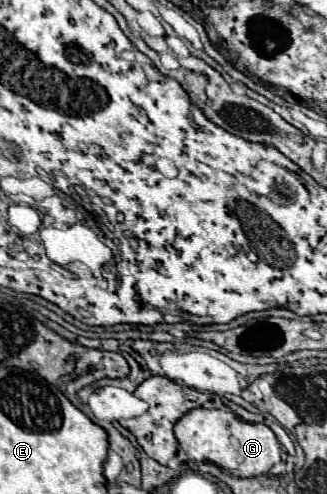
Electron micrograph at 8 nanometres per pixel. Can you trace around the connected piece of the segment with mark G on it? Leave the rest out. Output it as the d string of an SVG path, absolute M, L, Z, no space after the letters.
M190 410L184 414L184 418L180 418L180 422L176 422L174 434L190 460L212 462L238 478L264 476L274 464L282 460L282 450L276 434L264 424L244 422L232 410Z

